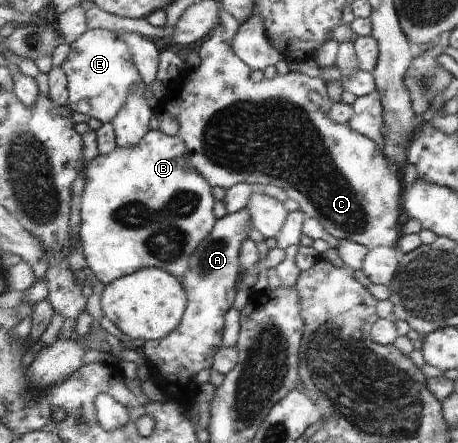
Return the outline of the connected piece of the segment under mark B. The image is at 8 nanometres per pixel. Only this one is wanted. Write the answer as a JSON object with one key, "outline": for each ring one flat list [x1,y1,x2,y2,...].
{"outline":[[148,130,136,147,114,147,108,155,93,158,85,166,85,185,80,207,79,240,92,276,102,285,142,268,160,267,182,280,188,271,188,259,212,231,216,223,214,196,206,179,188,165,188,151,179,135,168,136,160,130]]}

